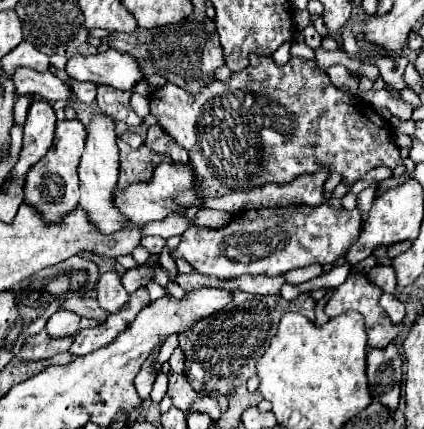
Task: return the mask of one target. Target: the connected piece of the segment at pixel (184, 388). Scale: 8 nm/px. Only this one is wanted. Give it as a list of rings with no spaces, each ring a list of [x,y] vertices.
[[[175,372],[169,374],[167,396],[173,400],[173,406],[179,408],[179,410],[183,410],[183,412],[187,412],[189,404],[199,398],[199,394],[193,392],[191,384],[187,382],[187,378],[183,374],[175,374]]]

